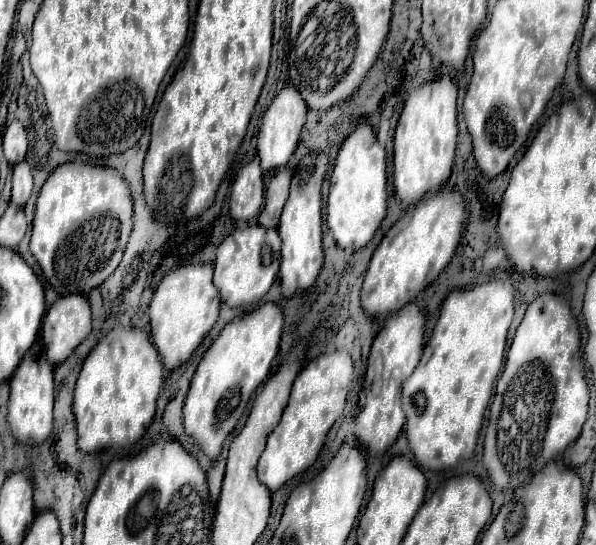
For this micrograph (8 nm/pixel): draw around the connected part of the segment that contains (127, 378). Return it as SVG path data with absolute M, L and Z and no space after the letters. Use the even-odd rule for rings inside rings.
M116 327L100 339L86 357L74 389L78 447L94 453L110 447L130 447L142 439L156 413L164 367L150 335L140 329Z

